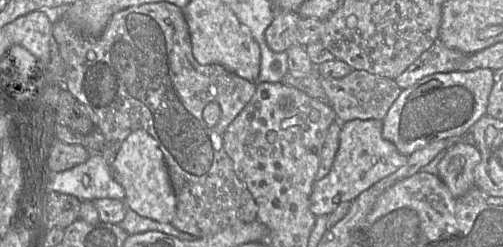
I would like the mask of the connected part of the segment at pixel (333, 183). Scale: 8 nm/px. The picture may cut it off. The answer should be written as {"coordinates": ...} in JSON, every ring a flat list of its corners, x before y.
{"coordinates":[[353,119,340,126,339,148,329,173,322,179,313,183,310,195,310,210,315,216,328,216,341,202,352,201,360,193,370,188,373,184,402,167,408,156,401,154,396,146,382,136,382,120]]}

